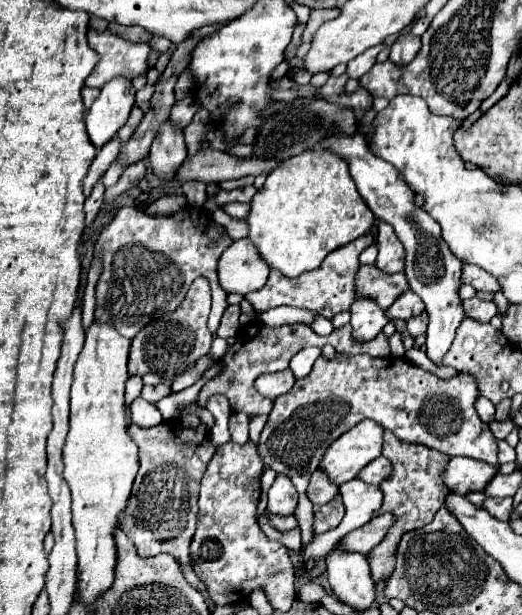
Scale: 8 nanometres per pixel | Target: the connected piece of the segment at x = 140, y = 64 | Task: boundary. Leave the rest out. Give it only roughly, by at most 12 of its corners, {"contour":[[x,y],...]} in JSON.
{"contour":[[88,31],[100,55],[86,79],[104,87],[114,77],[148,71],[152,47],[110,31]]}

